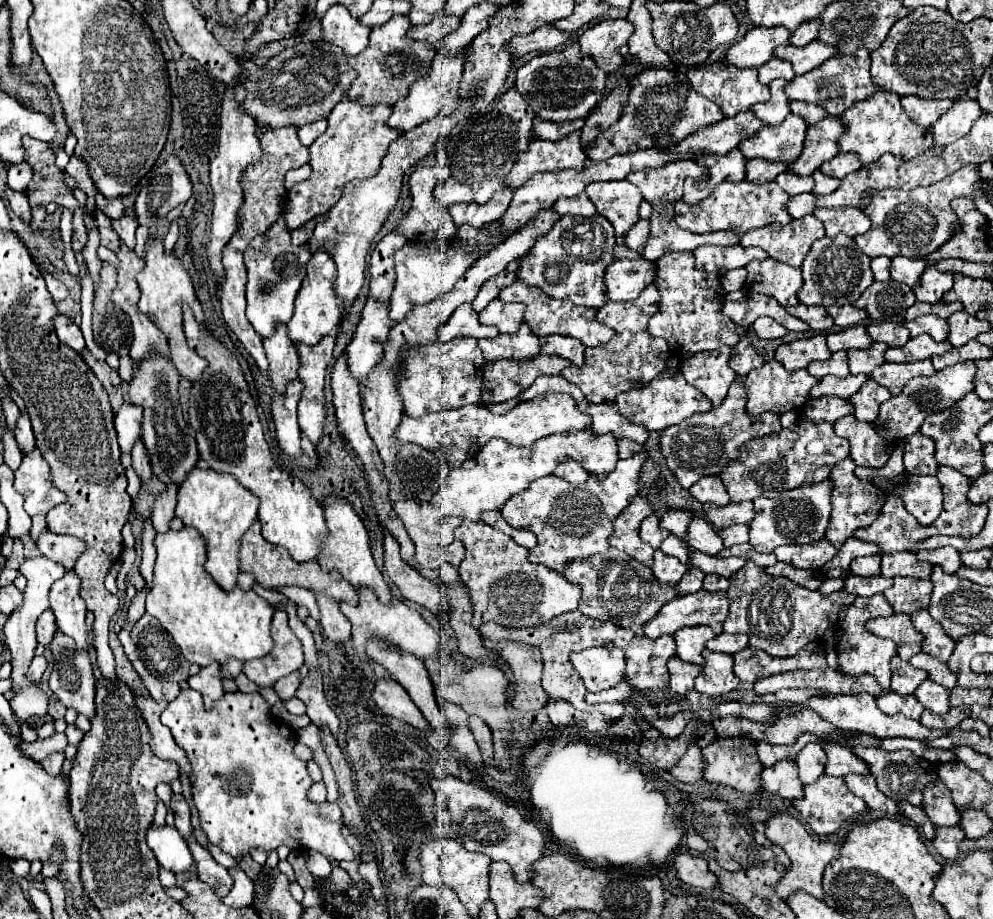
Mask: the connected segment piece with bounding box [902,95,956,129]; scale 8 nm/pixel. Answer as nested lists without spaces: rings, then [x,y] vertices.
[[[904,95],[902,97],[902,107],[910,115],[912,121],[918,125],[930,129],[940,115],[944,115],[956,101],[938,101],[938,99],[922,99],[914,95]]]

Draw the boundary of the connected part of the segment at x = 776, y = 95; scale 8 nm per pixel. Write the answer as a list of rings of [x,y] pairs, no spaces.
[[[774,79],[770,83],[770,91],[772,91],[772,97],[770,101],[766,103],[758,103],[752,107],[752,113],[758,115],[760,121],[764,121],[766,125],[778,125],[786,119],[786,115],[790,113],[788,109],[788,97],[784,93],[784,87],[788,85],[788,81],[782,81],[782,79]]]

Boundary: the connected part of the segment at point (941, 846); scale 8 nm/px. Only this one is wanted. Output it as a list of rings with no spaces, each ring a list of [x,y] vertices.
[[[958,825],[954,827],[936,827],[936,835],[934,835],[934,849],[946,857],[946,859],[956,859],[958,857],[958,843],[964,841],[966,835],[962,833],[962,829],[958,829]]]

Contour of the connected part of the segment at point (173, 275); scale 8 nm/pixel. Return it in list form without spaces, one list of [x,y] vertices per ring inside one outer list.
[[[158,235],[150,239],[144,261],[146,261],[144,269],[136,275],[136,281],[140,285],[140,293],[142,293],[140,295],[140,311],[146,313],[146,315],[150,315],[150,319],[166,335],[168,345],[170,345],[172,363],[176,365],[176,369],[180,371],[180,375],[188,377],[190,381],[196,381],[196,379],[202,377],[202,371],[206,369],[206,361],[188,349],[186,337],[184,337],[184,329],[182,329],[182,303],[188,303],[190,309],[194,311],[196,319],[200,323],[204,323],[204,313],[202,313],[202,307],[200,307],[200,303],[196,299],[192,279],[186,273],[186,269],[182,267],[182,261],[174,255],[174,251],[172,253],[164,251],[164,241]]]

